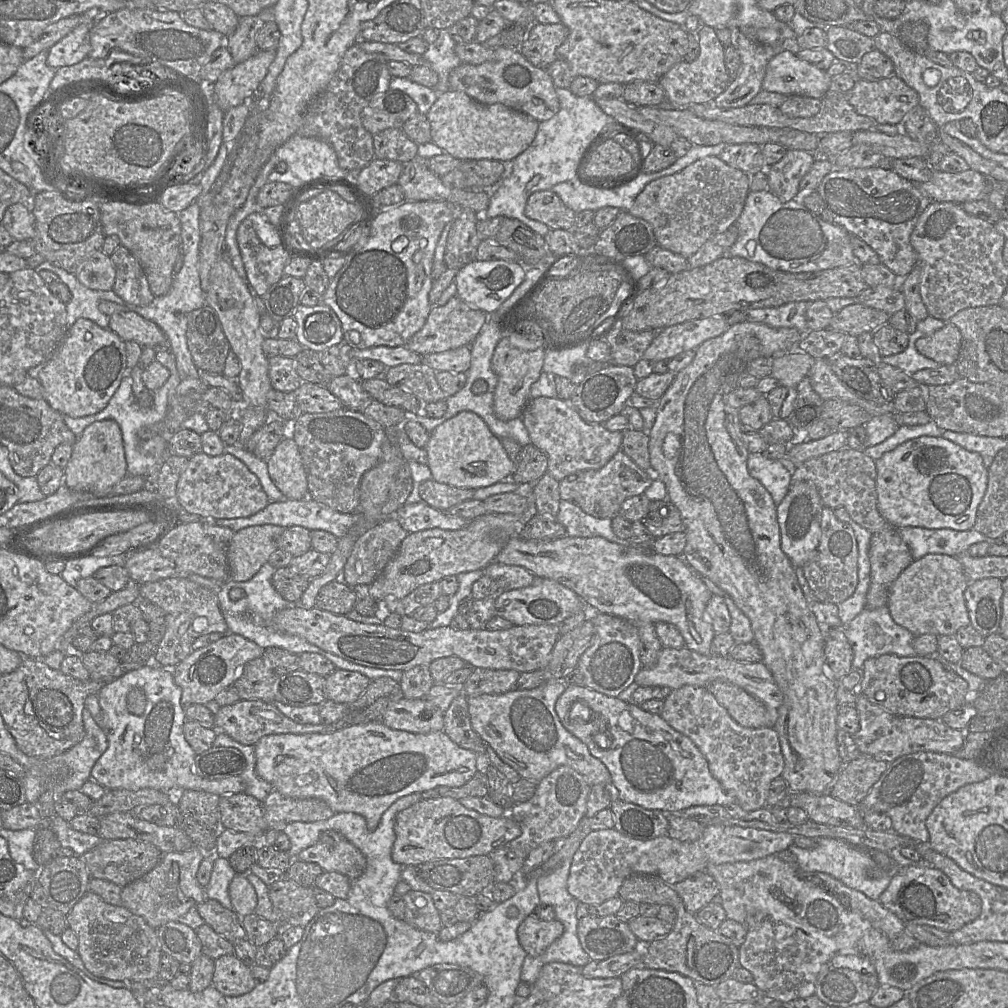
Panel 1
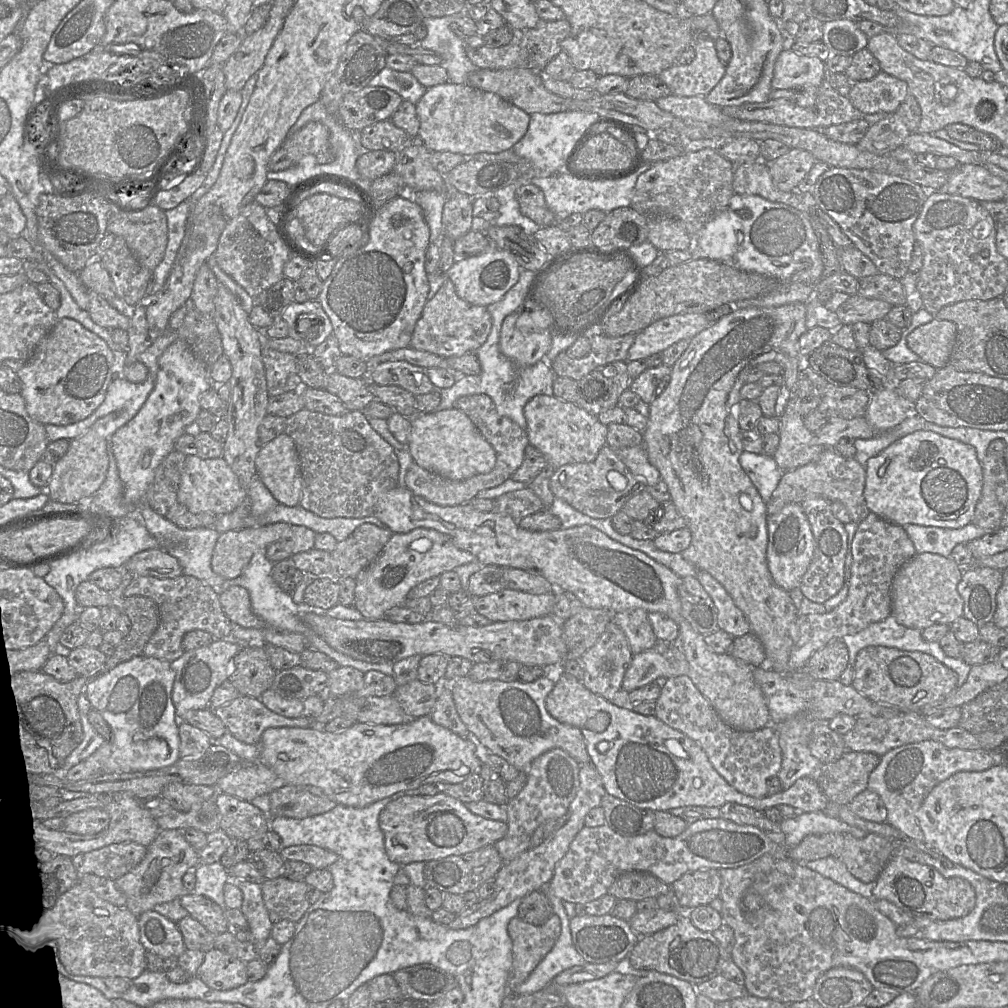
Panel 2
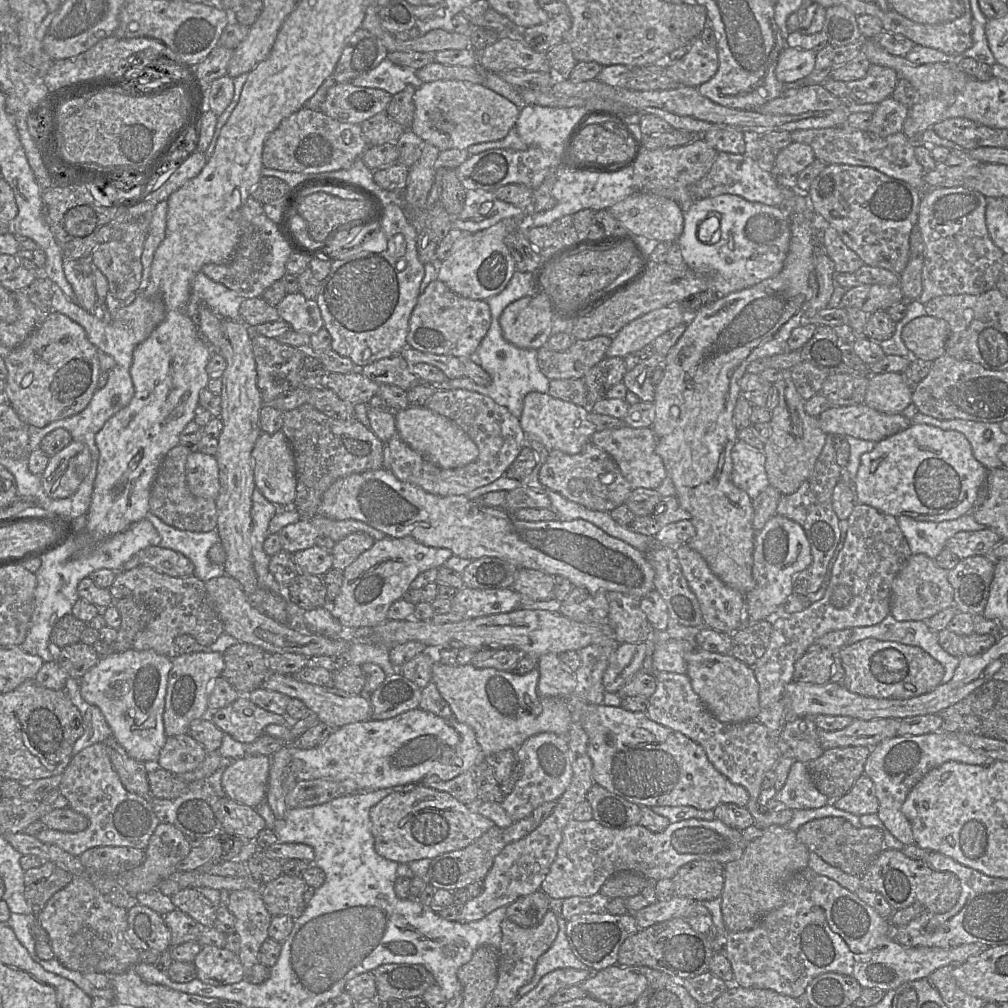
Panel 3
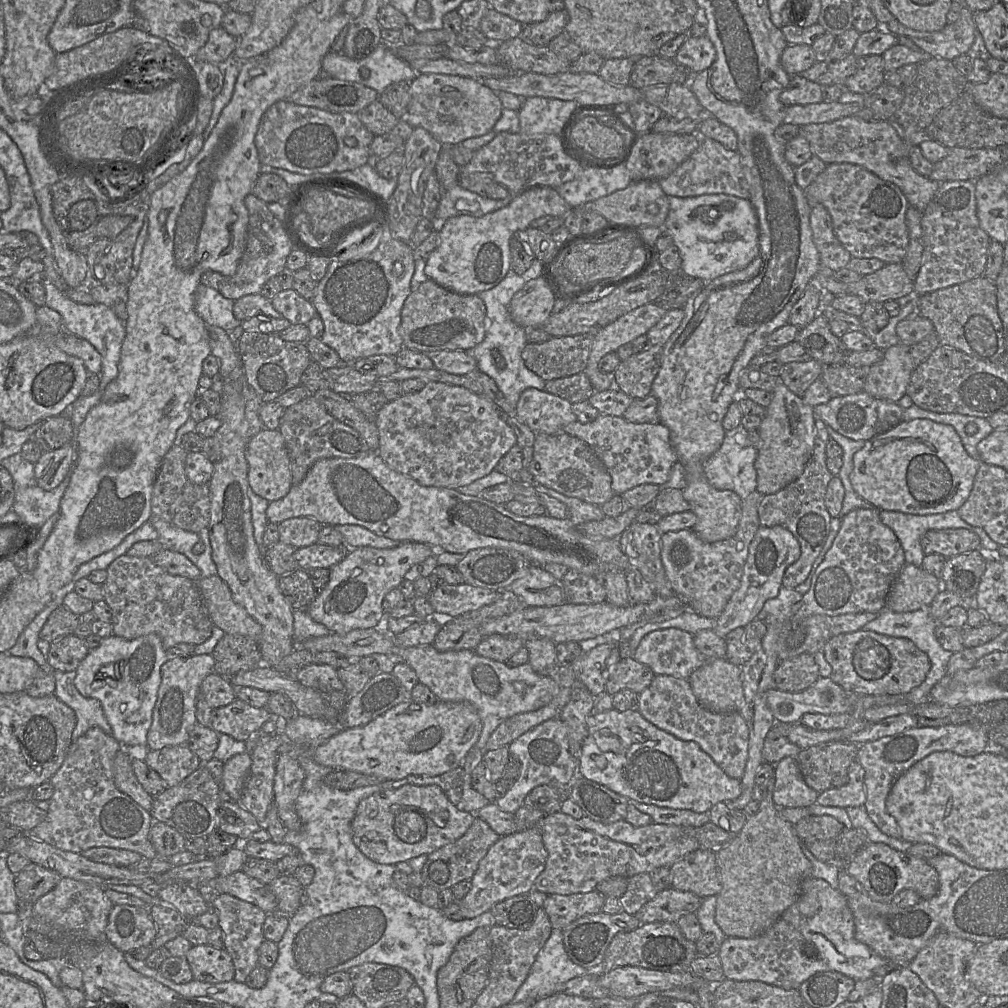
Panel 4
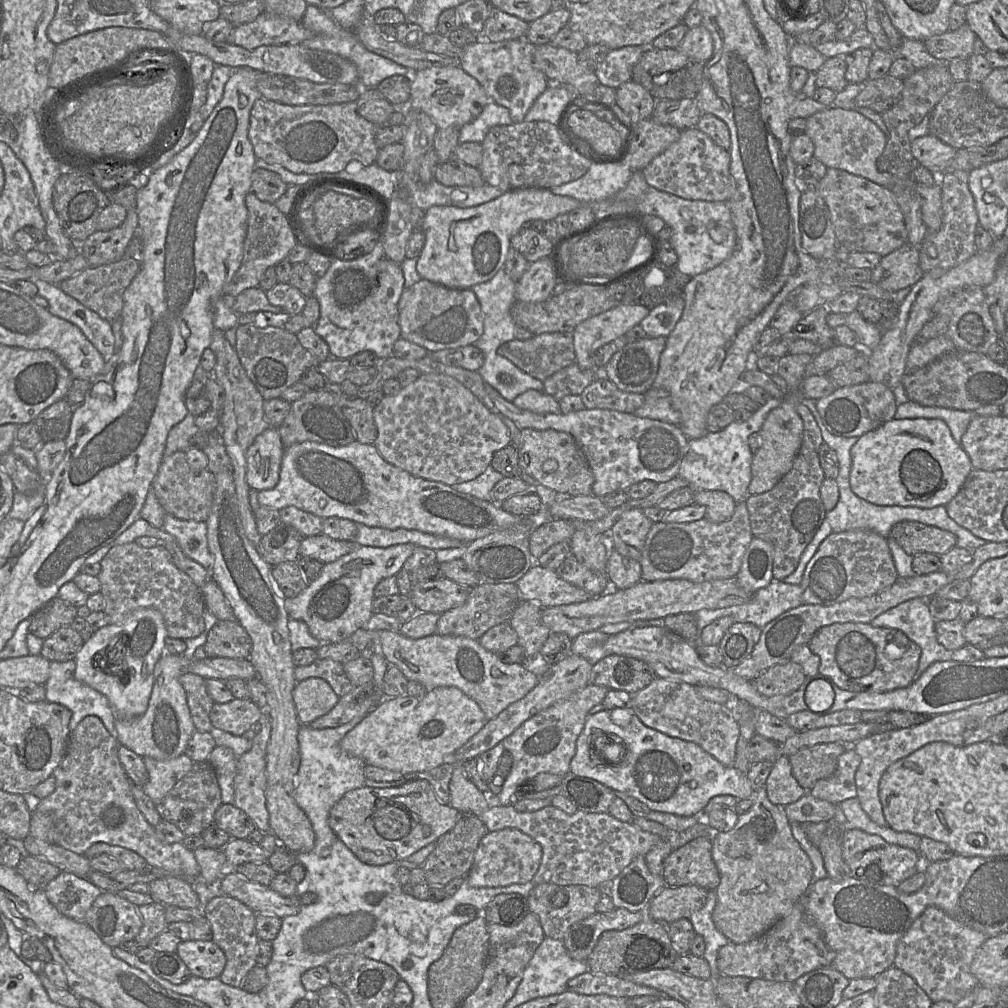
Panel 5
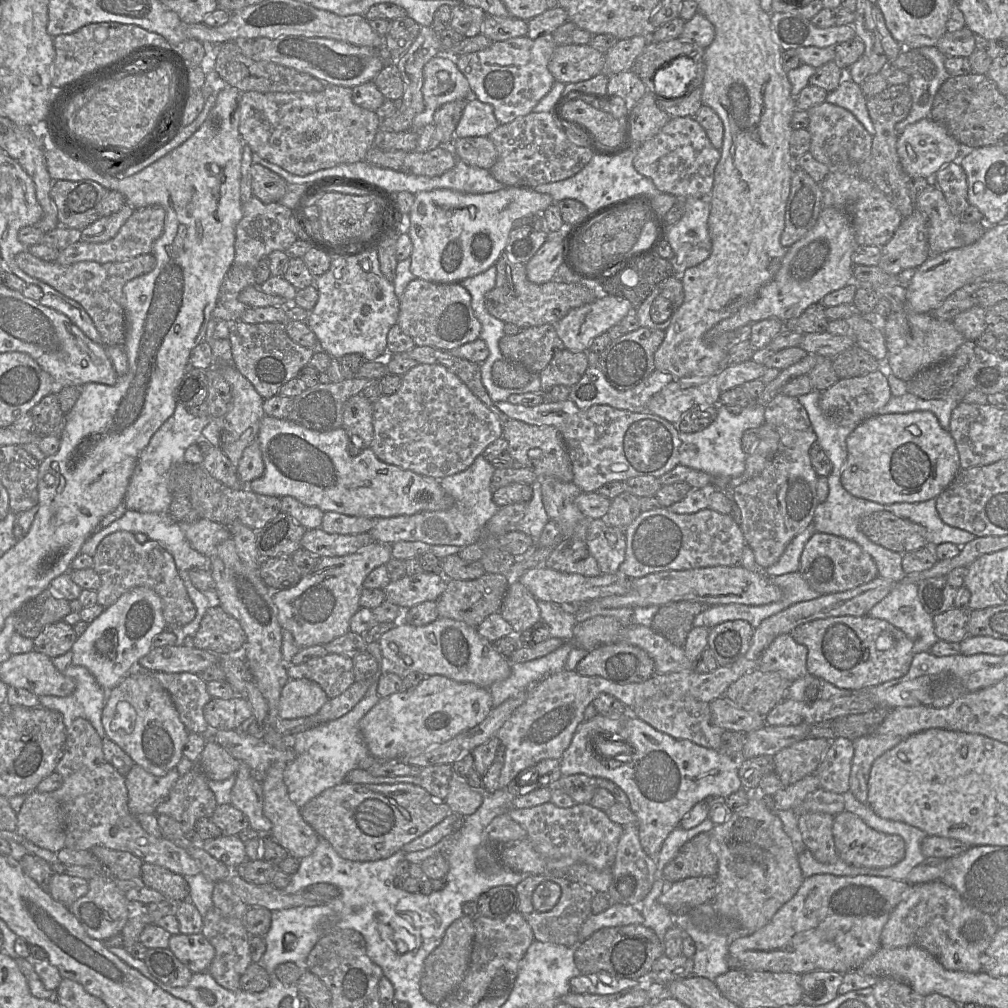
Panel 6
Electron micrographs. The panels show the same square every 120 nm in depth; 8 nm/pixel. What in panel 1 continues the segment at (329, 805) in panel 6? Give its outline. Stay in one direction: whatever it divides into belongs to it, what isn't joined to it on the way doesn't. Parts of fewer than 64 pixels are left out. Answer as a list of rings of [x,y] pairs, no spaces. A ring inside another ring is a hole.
[[[450,797],[422,799],[399,812],[395,819],[392,860],[399,865],[417,866],[439,859],[490,855],[521,835],[519,824],[509,814],[493,818],[465,808]]]

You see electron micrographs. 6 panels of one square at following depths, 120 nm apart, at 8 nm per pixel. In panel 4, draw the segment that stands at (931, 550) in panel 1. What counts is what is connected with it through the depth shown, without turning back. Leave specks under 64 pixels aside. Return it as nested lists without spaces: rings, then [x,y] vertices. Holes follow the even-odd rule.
[[[879,510],[878,515],[882,523],[889,527],[898,538],[904,551],[906,564],[921,566],[925,554],[922,551],[920,540],[929,530],[963,528],[977,534],[980,538],[980,548],[992,551],[999,547],[982,528],[967,524],[957,511],[914,515],[898,511]]]

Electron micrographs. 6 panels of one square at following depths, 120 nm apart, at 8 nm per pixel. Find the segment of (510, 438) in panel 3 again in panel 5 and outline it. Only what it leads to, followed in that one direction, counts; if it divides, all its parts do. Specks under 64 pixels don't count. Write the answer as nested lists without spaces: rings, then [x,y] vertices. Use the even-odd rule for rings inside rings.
[[[421,374],[395,395],[384,398],[373,409],[377,438],[373,445],[388,463],[413,476],[452,486],[481,475],[493,455],[511,443],[507,426],[458,380],[444,374]]]

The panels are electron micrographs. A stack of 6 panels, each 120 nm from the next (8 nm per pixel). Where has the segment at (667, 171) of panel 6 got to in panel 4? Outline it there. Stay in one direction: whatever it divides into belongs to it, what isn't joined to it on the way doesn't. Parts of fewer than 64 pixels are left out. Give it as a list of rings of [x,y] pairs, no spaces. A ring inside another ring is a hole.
[[[699,136],[696,150],[671,174],[658,180],[667,196],[691,197],[703,194],[729,194],[749,199],[750,186],[745,177],[738,151],[726,148],[720,142]]]

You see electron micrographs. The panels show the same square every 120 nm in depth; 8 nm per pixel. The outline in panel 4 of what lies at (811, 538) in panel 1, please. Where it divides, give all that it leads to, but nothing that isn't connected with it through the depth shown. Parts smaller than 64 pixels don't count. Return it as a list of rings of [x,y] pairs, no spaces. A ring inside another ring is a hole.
[[[781,526],[760,527],[749,546],[740,586],[717,618],[713,631],[725,638],[733,630],[755,620],[765,602],[778,595],[785,570],[799,559],[800,554],[800,544],[789,530]]]

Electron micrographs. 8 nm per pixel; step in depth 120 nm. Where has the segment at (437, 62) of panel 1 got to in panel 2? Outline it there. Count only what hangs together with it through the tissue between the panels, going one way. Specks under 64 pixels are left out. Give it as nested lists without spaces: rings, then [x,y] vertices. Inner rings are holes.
[[[460,15],[424,17],[422,22],[427,36],[420,41],[420,46],[441,57],[440,66],[448,73],[447,83],[452,84],[467,84],[470,74],[479,69],[468,58],[464,40],[451,30],[452,22]]]

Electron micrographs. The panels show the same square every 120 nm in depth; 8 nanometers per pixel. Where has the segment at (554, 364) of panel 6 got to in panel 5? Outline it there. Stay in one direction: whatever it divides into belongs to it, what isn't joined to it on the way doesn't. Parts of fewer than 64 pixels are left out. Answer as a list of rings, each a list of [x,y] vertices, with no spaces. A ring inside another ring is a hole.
[[[574,363],[543,380],[543,391],[559,401],[566,395],[580,395],[595,378],[596,368],[582,369]]]

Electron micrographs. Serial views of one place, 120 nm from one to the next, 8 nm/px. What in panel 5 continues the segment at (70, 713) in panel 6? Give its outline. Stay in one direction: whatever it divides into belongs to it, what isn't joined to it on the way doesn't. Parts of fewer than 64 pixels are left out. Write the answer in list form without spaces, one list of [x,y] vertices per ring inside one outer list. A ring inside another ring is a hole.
[[[75,659],[50,662],[49,678],[45,683],[46,701],[67,707],[72,716],[70,733],[89,715],[97,716],[107,731],[116,737],[115,715],[105,695],[74,677]]]

